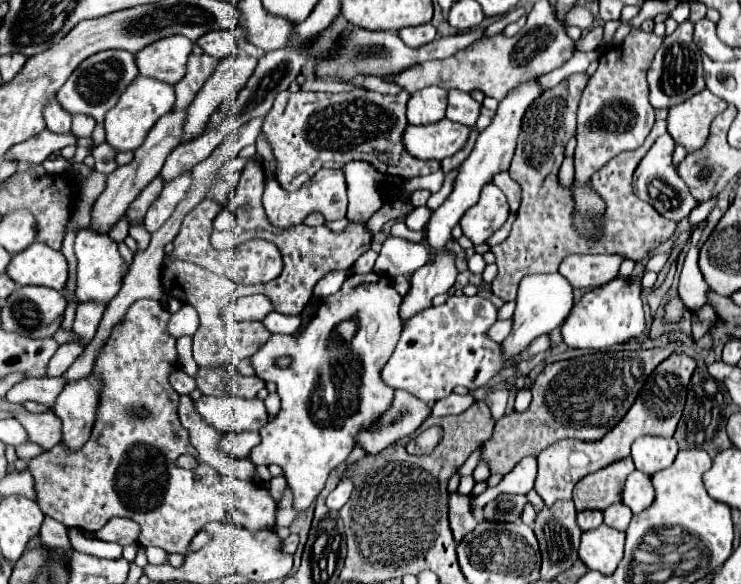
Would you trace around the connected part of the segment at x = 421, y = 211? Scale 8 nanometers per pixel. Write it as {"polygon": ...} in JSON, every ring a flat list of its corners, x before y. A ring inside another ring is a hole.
{"polygon":[[415,207,413,211,409,211,407,213,407,217,405,217,405,221,407,221,407,225,411,227,411,229,421,229,423,227,423,217,431,217,431,211,427,209,427,207]]}

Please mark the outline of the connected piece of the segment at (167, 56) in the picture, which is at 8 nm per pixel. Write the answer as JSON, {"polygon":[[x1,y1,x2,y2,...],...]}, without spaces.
{"polygon":[[183,35,165,37,159,43,151,43,135,55,139,73,175,85,185,75,185,63,191,47,193,43]]}

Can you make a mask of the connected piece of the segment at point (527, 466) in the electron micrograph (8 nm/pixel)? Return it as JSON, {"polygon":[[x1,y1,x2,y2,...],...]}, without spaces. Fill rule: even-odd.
{"polygon":[[524,457,515,467,504,476,503,480,495,487,486,489,481,495,473,499,471,513,483,515,485,505,497,498,501,493,526,495,534,488,537,475,537,457]]}

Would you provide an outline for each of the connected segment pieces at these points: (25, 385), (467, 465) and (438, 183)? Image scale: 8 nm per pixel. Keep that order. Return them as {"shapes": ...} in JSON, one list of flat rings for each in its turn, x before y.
{"shapes":[[[31,377,31,379,25,379,17,385,13,385,5,397,7,397,7,401,13,401,13,403,35,401,35,403,43,403,49,409,53,409,55,399,65,385,67,385,65,377,55,377,55,379,47,379,47,377,33,379]],[[477,449,477,451,475,451,475,453,473,453,473,455,471,455,463,465,461,465,461,469,457,471,457,475,459,475,459,477,471,475,471,473,473,473,473,469,477,467,477,463,479,463,479,449]],[[439,169,437,173,431,173,427,177,415,177,415,179,409,179,405,183,405,191,417,191,417,189,427,189,431,193,437,193,441,187,443,187,443,171]]]}

